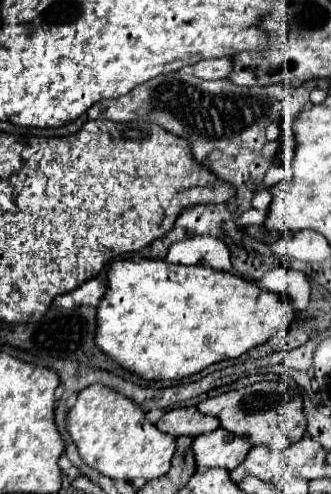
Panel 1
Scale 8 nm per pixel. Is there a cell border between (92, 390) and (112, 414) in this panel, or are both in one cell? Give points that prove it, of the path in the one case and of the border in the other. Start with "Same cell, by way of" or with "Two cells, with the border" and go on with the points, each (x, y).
Same cell, by way of (105, 402)

